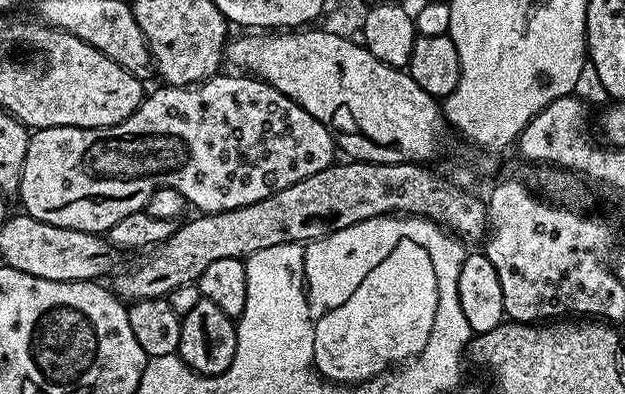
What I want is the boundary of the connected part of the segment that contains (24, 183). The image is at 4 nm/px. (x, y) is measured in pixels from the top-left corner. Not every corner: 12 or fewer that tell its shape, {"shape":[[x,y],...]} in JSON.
{"shape":[[260,77],[29,136],[19,196],[108,233],[174,187],[230,211],[335,162]]}

